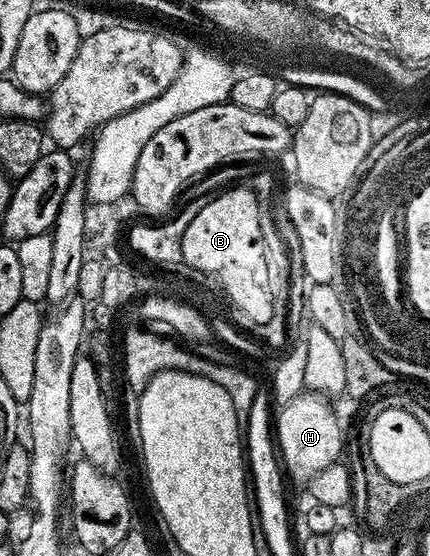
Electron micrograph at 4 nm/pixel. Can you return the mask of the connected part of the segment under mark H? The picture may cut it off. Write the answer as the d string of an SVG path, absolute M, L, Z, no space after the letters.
M302 390L281 405L282 413L276 416L276 448L289 479L291 476L294 480L308 482L320 474L320 470L339 463L342 428L338 425L338 416L334 413L333 406L326 400L329 399L323 398L319 393Z

